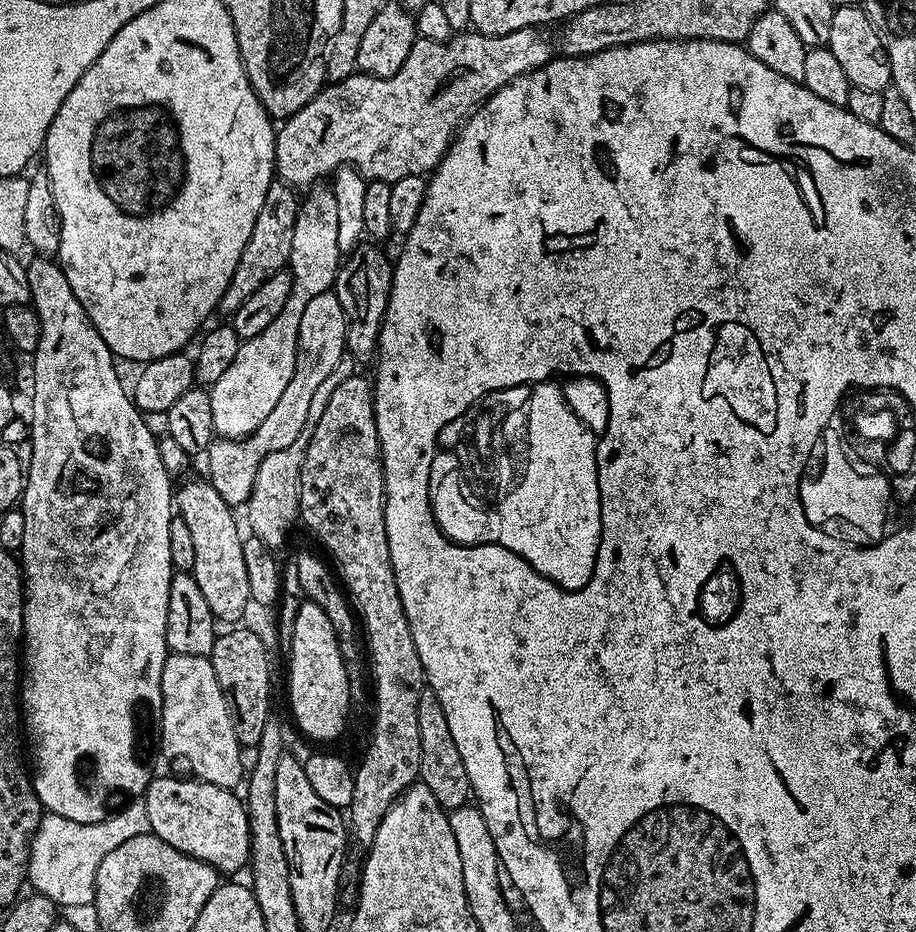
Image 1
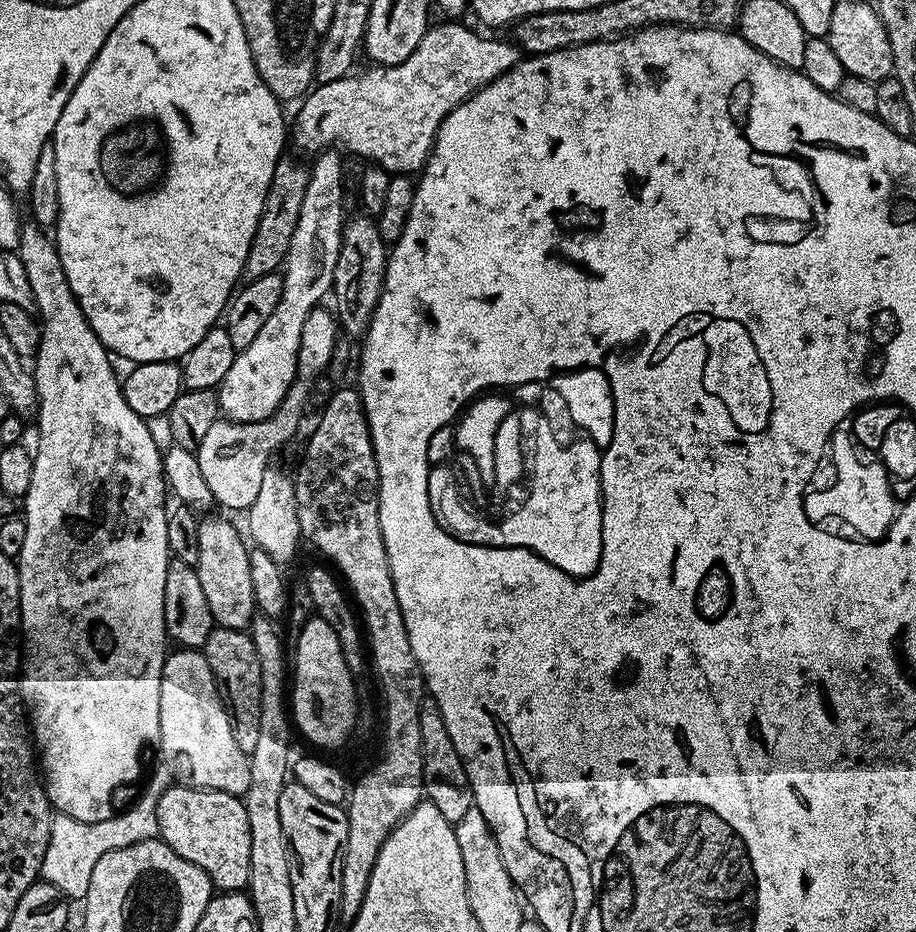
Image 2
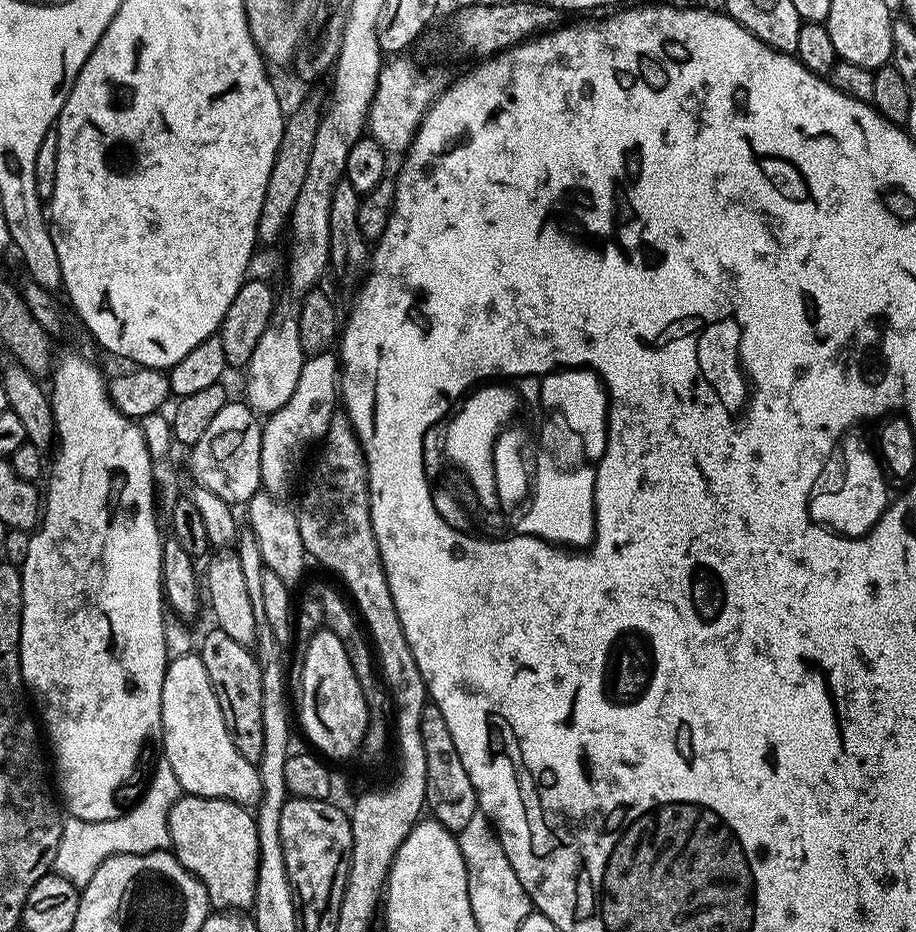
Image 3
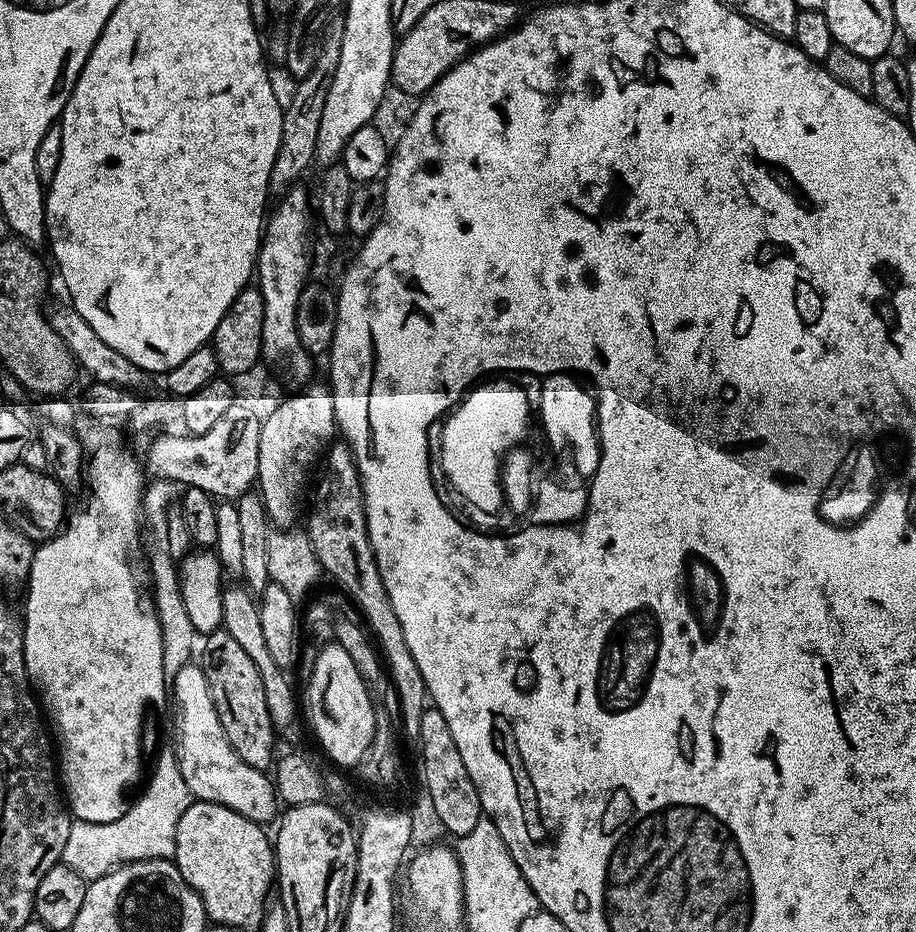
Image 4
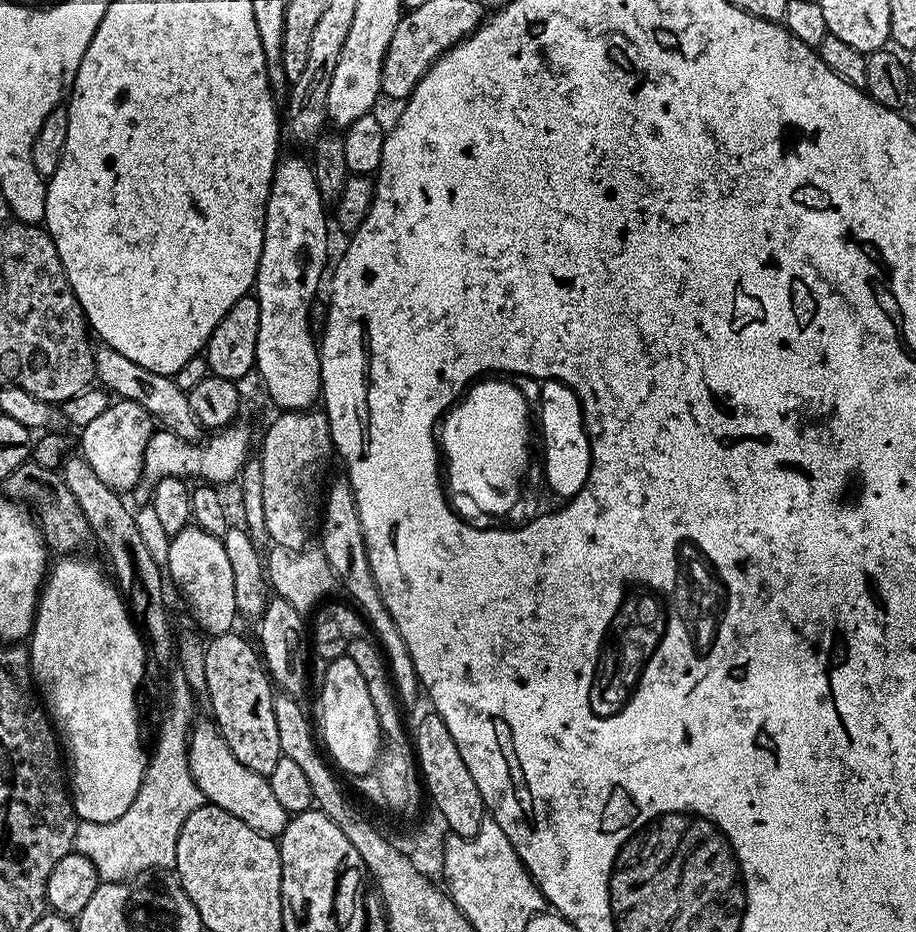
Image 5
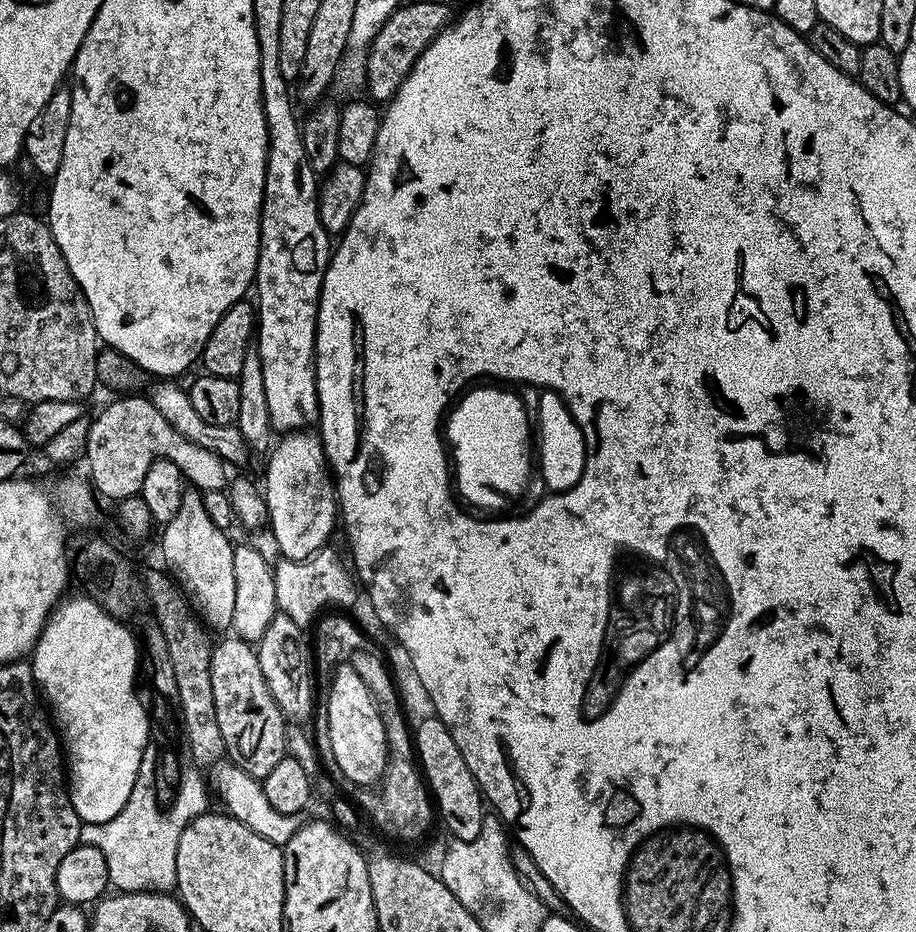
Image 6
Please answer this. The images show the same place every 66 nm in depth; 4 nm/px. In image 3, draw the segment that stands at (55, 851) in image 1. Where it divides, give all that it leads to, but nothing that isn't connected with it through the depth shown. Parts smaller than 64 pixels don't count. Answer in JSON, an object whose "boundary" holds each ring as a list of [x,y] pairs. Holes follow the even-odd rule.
{"boundary":[[[160,762],[144,797],[129,812],[127,809],[118,818],[110,818],[106,822],[65,819],[58,852],[52,863],[55,875],[66,878],[74,887],[83,890],[90,878],[94,878],[94,870],[98,870],[98,866],[102,866],[106,858],[118,854],[142,854],[167,849],[172,843],[168,825],[170,810],[181,795],[180,783],[178,778],[174,778],[174,770],[170,770],[167,762]]]}

